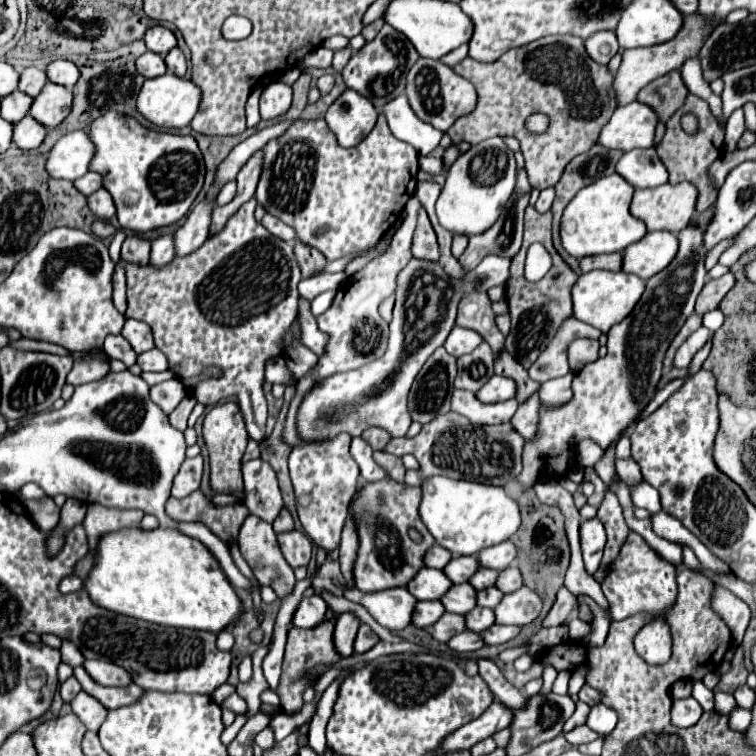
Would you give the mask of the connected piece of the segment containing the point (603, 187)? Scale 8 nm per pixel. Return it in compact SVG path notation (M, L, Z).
M618 174L604 176L598 182L582 188L574 200L564 208L560 224L560 240L564 250L574 258L622 252L626 246L638 242L646 234L642 220L630 214L630 198L634 188Z

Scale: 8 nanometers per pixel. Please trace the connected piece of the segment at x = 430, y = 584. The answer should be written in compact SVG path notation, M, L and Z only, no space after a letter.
M422 568L414 574L414 578L406 584L406 590L416 598L416 600L438 600L446 590L450 588L450 580L446 580L440 570L434 568Z

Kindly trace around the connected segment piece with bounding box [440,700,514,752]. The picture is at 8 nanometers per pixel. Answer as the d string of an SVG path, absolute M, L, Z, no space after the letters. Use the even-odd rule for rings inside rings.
M494 700L492 706L480 718L468 722L466 726L462 726L454 734L450 734L450 738L446 738L446 742L442 742L440 752L454 752L454 750L464 750L464 748L468 750L474 744L478 744L480 740L486 740L486 738L494 736L496 732L510 728L512 720L514 720L514 710L510 710L500 700Z

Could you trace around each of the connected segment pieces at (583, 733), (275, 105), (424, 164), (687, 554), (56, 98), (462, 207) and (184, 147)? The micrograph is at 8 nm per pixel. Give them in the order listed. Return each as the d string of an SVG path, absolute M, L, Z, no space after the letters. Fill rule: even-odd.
M584 724L584 726L574 728L572 732L566 732L566 734L564 734L564 738L566 738L572 746L580 746L580 744L588 744L588 742L596 740L596 738L598 738L598 734L596 734L594 730L590 730L590 728Z
M270 82L264 86L260 96L260 116L264 120L276 118L290 108L292 102L292 88L284 82Z
M422 156L422 158L418 160L418 166L420 166L424 172L432 174L432 176L436 176L436 174L442 174L442 172L444 172L444 162L442 162L442 158Z
M682 546L682 550L684 550L684 566L690 568L690 570L694 570L694 572L702 572L702 564L694 556L694 552L688 546Z
M48 82L34 98L28 114L44 128L54 128L62 118L66 118L66 112L70 112L70 102L72 92L68 88Z
M496 136L470 146L470 150L460 154L446 172L446 184L442 186L440 198L436 202L440 224L454 234L472 236L486 232L498 220L502 206L508 202L514 190L514 180L514 152L502 142L502 138Z
M106 112L88 126L94 144L90 170L102 176L102 186L116 204L122 228L148 232L180 220L196 200L204 182L204 160L192 136L148 130L134 118ZM128 192L136 192L136 204L128 206Z

